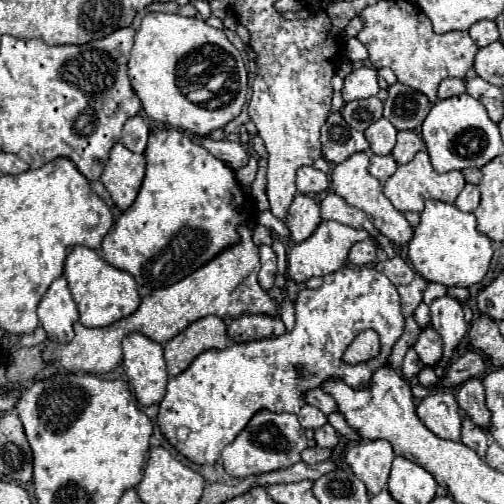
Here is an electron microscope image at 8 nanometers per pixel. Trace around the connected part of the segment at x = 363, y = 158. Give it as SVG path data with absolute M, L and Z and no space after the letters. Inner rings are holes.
M354 153L350 159L346 159L344 163L338 163L332 171L332 181L330 181L334 193L338 193L346 203L362 209L368 219L372 221L372 225L384 235L388 237L394 245L408 245L410 239L414 237L414 229L410 227L410 223L406 221L406 217L396 211L392 207L392 203L384 197L382 193L382 183L378 179L374 179L370 173L368 173L368 155L366 153Z

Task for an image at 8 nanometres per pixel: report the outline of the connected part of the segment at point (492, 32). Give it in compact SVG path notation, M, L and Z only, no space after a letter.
M478 21L468 29L468 33L478 47L486 47L498 41L498 27L494 25L494 21Z

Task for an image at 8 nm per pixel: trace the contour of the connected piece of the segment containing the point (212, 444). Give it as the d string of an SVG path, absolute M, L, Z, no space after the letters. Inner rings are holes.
M342 267L336 273L324 275L324 283L318 289L302 289L294 301L296 325L292 331L270 337L254 339L246 343L230 343L224 349L208 349L200 353L186 371L172 377L166 387L166 397L160 403L158 425L166 439L192 463L216 463L222 449L236 439L236 435L246 427L246 423L262 409L272 413L298 413L304 405L306 391L322 387L330 379L342 379L354 389L366 389L372 383L372 375L378 367L388 365L394 343L404 331L404 317L400 313L400 295L390 279L370 267ZM366 329L374 329L380 335L380 355L368 363L346 365L342 353L352 343L352 339Z

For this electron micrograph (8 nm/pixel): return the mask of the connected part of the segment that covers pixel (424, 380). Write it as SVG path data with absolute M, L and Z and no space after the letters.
M424 367L424 369L418 373L418 381L420 381L420 385L432 387L432 385L438 383L438 377L436 377L436 373L434 373L432 367Z

